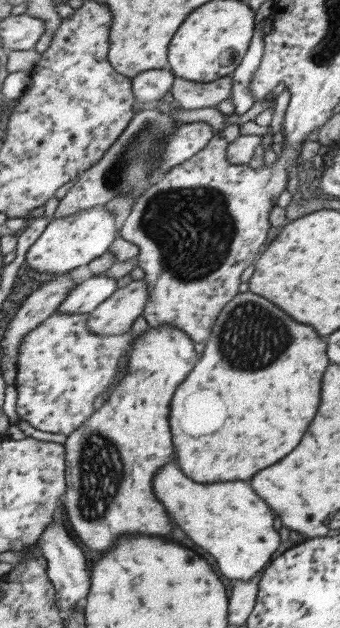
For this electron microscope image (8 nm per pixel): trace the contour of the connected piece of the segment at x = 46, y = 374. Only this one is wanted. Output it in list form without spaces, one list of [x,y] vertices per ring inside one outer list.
[[[54,312],[30,331],[18,349],[16,414],[36,430],[68,436],[94,414],[96,396],[111,389],[116,370],[132,348],[131,332],[99,336],[88,329],[88,313]]]

